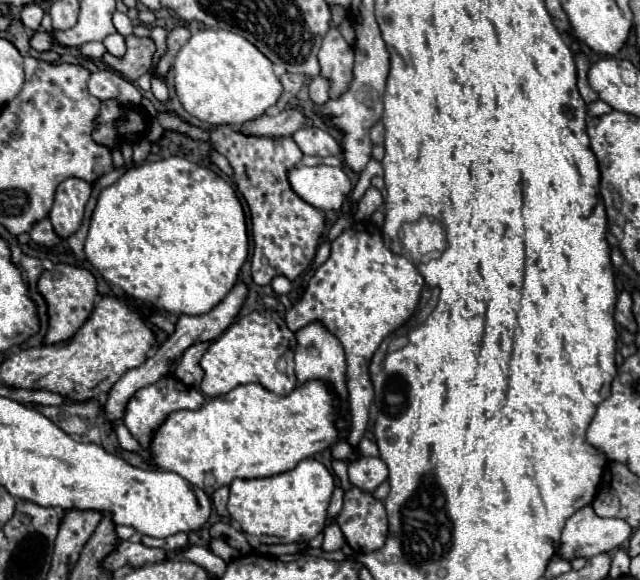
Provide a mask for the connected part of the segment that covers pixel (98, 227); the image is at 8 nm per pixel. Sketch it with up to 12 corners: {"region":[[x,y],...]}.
{"region":[[183,157],[99,193],[105,281],[203,315],[249,255],[243,207]]}

